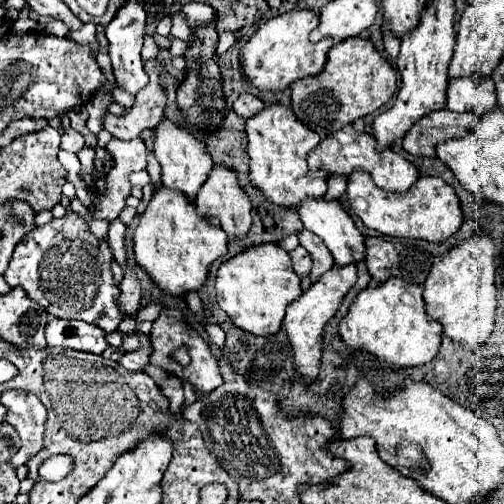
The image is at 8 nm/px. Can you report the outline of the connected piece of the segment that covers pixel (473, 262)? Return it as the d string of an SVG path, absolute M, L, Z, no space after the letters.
M477 235L455 245L433 265L423 283L423 301L427 317L443 325L443 337L467 349L479 349L493 333L495 323L495 245L489 235Z

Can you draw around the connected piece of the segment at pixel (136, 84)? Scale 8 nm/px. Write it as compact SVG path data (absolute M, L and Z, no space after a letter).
M127 1L115 15L115 19L105 27L105 35L109 41L109 57L111 57L111 67L113 75L119 87L127 89L131 95L137 95L147 83L149 75L143 69L141 61L141 47L143 47L143 35L145 35L145 11L141 5Z

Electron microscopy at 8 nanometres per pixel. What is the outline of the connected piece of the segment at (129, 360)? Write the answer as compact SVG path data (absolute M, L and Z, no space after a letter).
M151 347L139 349L139 351L135 351L135 353L127 353L127 355L121 357L119 365L123 365L127 371L141 373L141 371L145 371L145 367L147 367L147 363L149 363L149 355L151 355L151 353L153 353Z

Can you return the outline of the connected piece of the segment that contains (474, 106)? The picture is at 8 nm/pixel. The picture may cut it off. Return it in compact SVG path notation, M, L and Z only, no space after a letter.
M471 75L461 79L451 79L447 89L447 109L455 113L471 111L477 117L495 109L495 83L491 77Z

